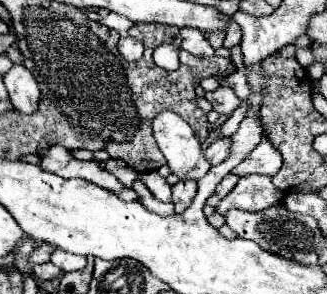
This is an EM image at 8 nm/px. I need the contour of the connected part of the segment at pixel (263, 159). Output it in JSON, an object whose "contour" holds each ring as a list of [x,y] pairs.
{"contour":[[[261,140],[261,144],[237,166],[231,170],[231,174],[247,176],[247,174],[265,174],[265,176],[273,176],[279,168],[281,168],[283,160],[279,156],[279,152],[275,148],[271,148],[269,140]]]}

